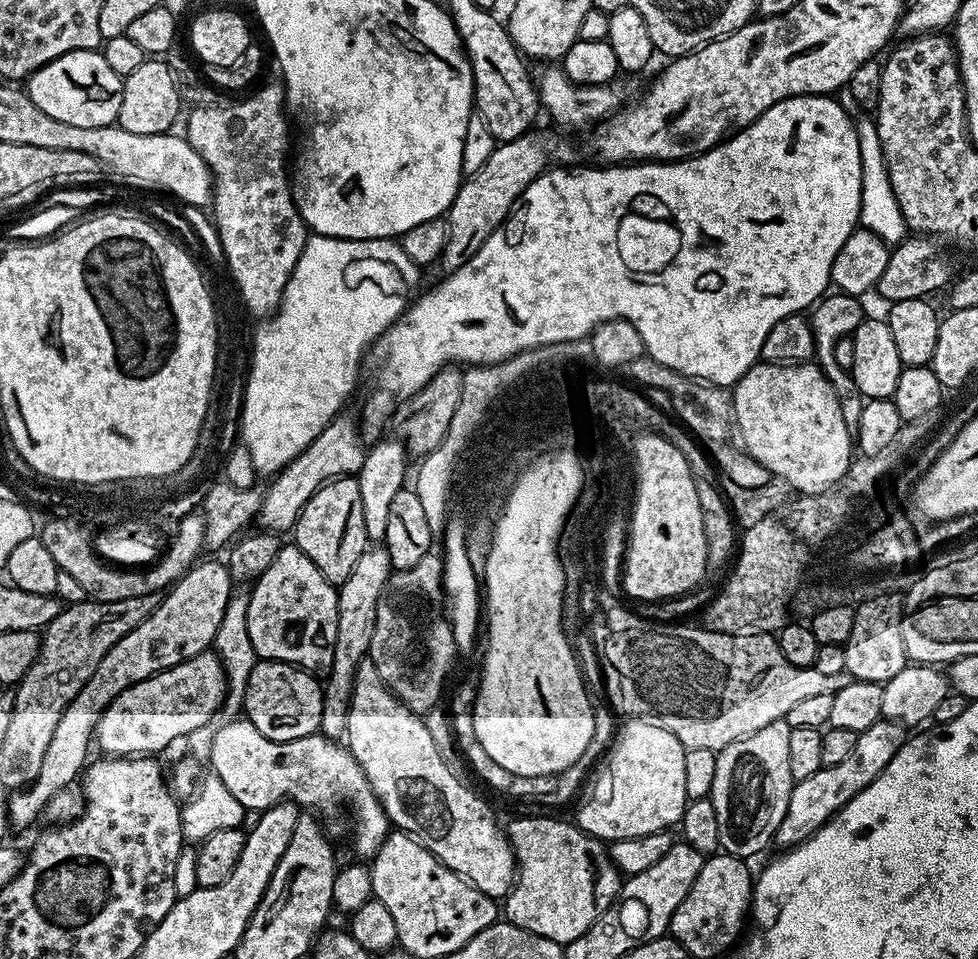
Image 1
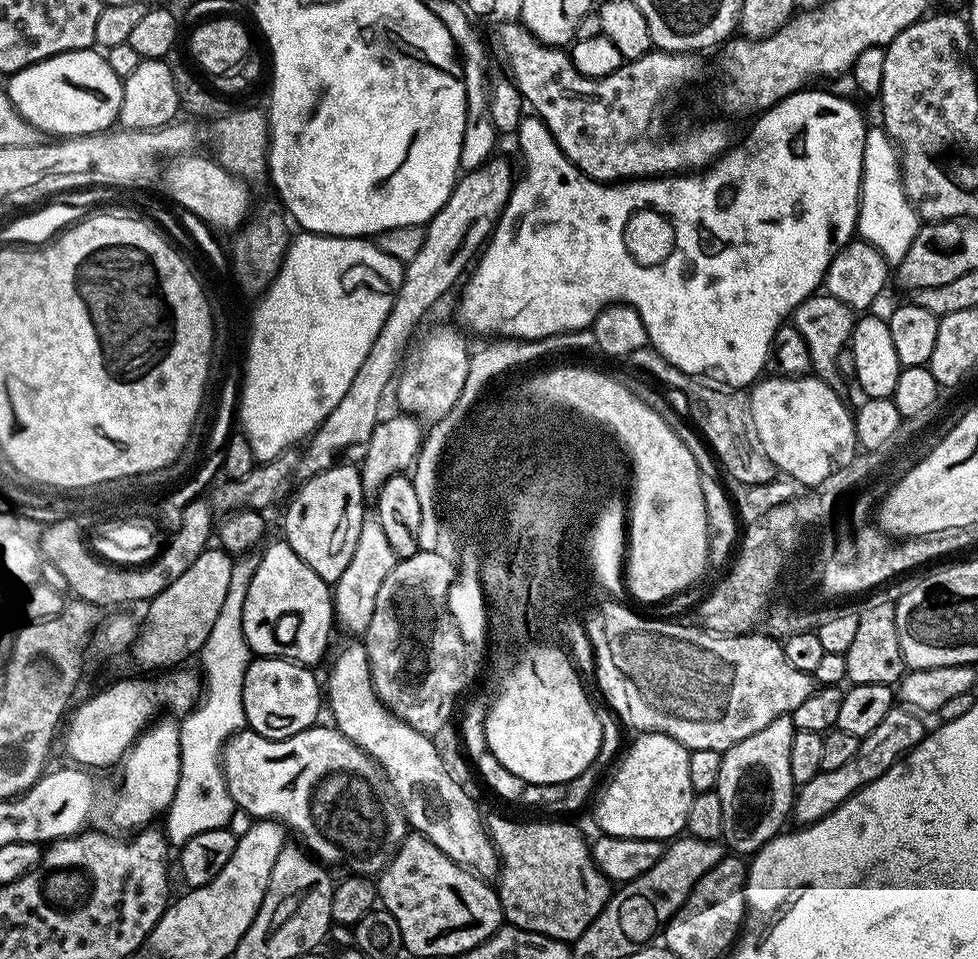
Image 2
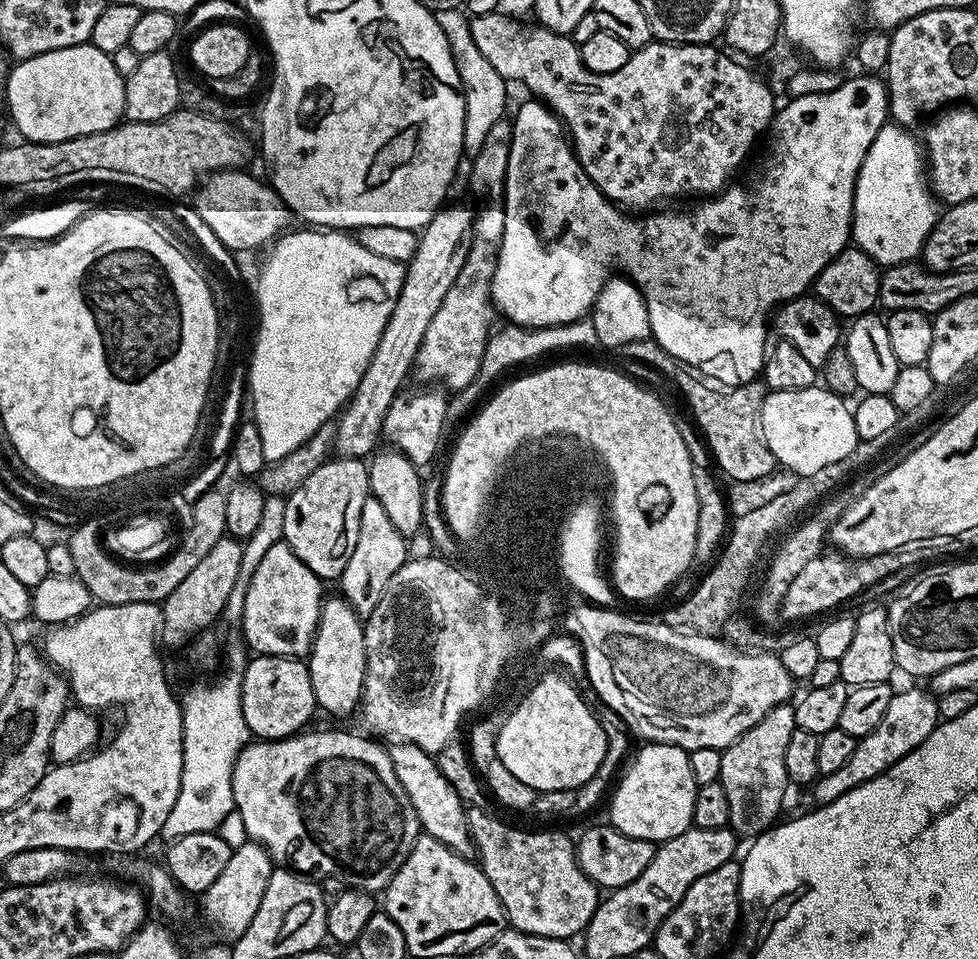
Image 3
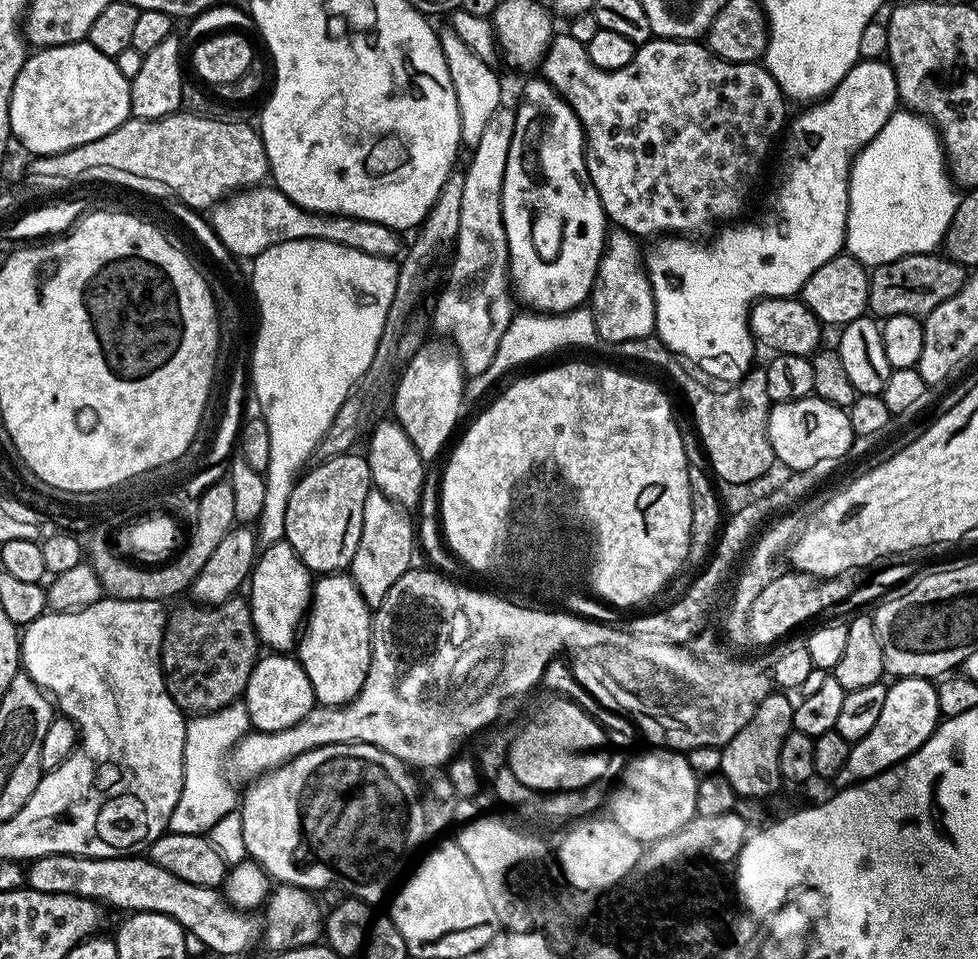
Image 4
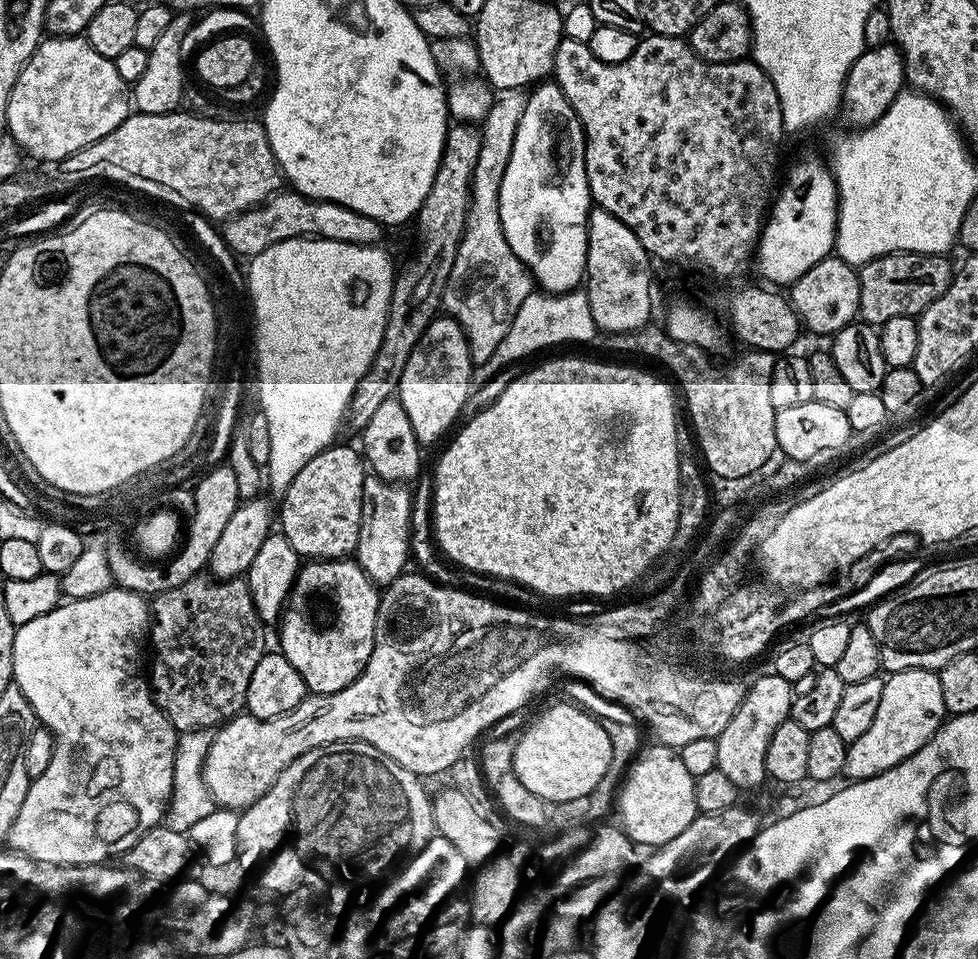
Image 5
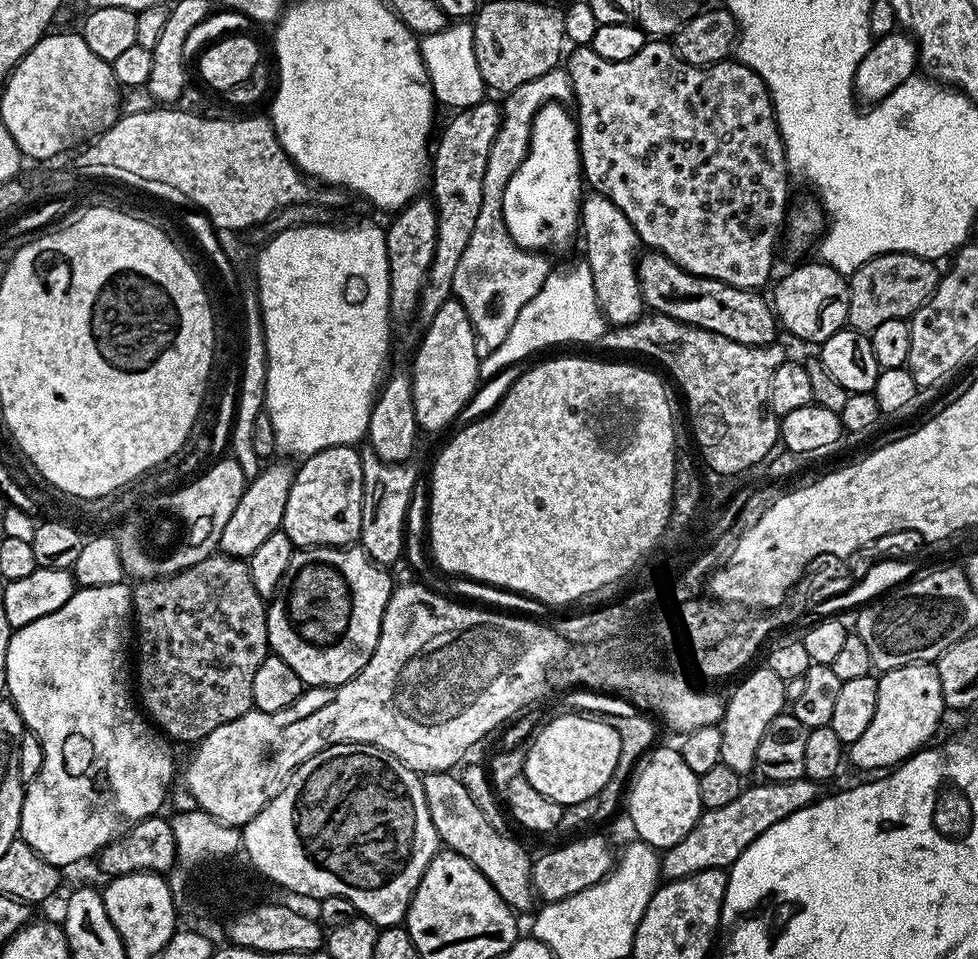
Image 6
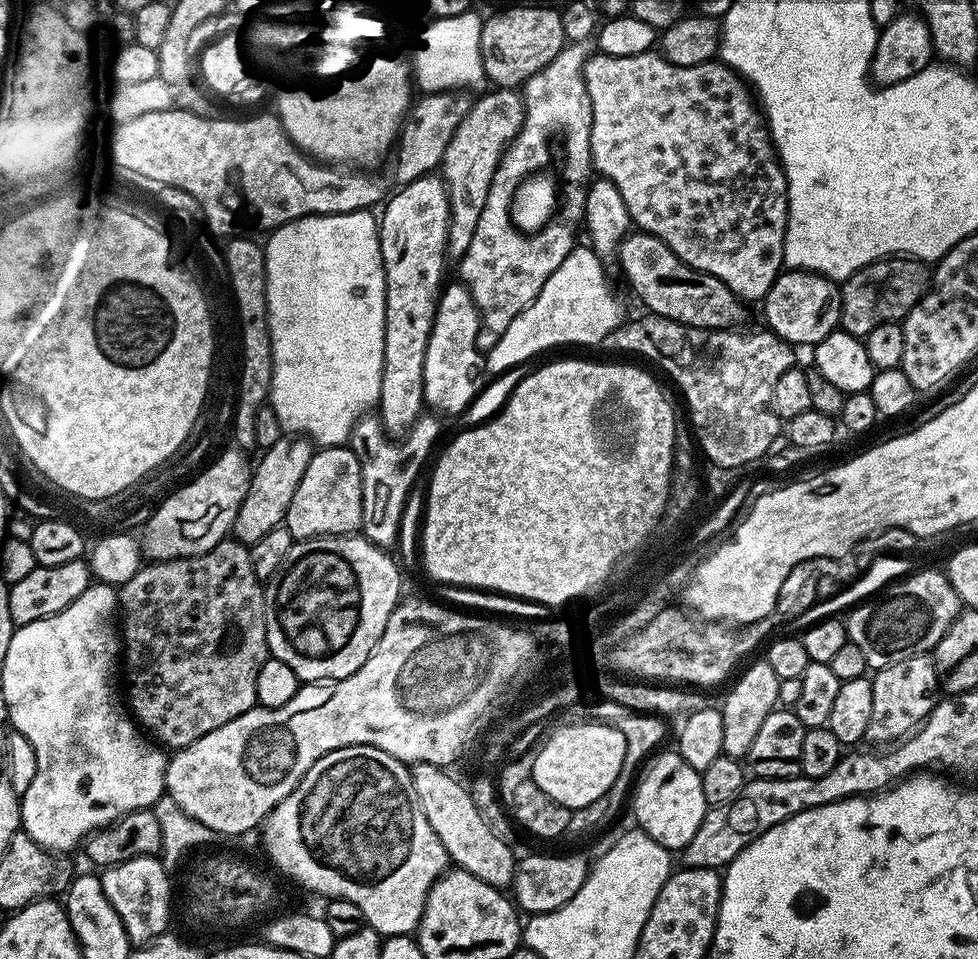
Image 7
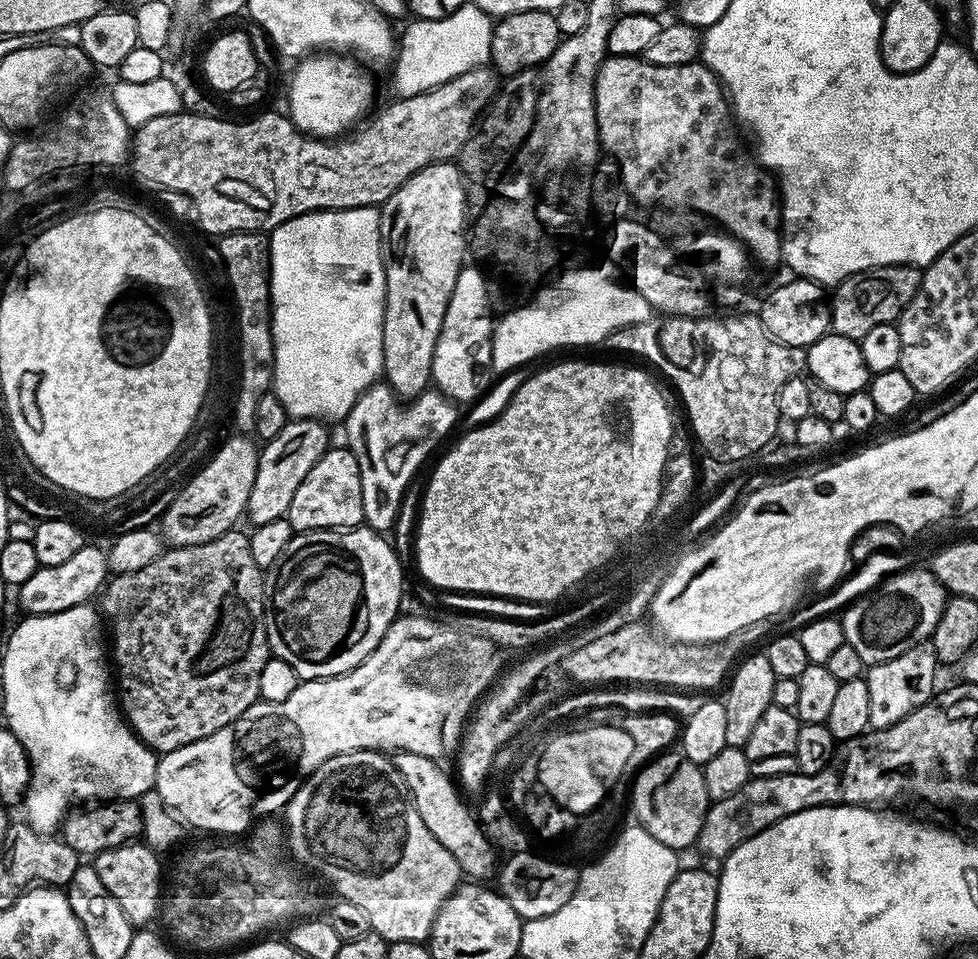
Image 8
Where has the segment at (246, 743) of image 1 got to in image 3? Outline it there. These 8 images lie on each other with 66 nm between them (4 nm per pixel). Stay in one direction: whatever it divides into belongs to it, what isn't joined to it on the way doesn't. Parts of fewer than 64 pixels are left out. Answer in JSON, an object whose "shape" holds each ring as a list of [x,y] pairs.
{"shape":[[[301,731],[295,736],[288,736],[284,740],[266,740],[263,742],[249,742],[237,754],[236,764],[232,767],[232,788],[235,811],[242,814],[242,822],[246,822],[246,834],[269,853],[273,861],[280,866],[290,866],[291,871],[309,878],[321,878],[337,875],[342,878],[347,887],[361,888],[363,892],[373,894],[383,893],[388,883],[398,874],[402,862],[410,854],[414,842],[422,835],[420,819],[406,794],[402,790],[402,782],[398,782],[398,774],[394,774],[394,762],[387,747],[383,748],[375,739],[367,735],[355,736],[352,732],[308,732]]]}

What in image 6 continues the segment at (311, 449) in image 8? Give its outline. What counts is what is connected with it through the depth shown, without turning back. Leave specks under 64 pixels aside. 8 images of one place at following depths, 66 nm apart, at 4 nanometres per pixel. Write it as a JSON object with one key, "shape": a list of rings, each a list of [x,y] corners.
{"shape":[[[276,463],[261,467],[258,475],[245,483],[242,498],[238,506],[234,506],[234,514],[230,514],[230,522],[226,522],[226,530],[222,530],[219,551],[223,555],[251,558],[254,550],[258,550],[258,546],[262,546],[262,542],[266,542],[270,534],[281,531],[286,514],[286,498],[290,498],[294,468],[293,465]]]}

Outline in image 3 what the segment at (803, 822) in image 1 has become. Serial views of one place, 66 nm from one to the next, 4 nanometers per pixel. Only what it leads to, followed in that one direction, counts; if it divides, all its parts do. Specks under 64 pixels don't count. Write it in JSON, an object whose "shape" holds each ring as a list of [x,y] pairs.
{"shape":[[[908,688],[905,692],[897,691],[890,698],[890,706],[886,706],[886,714],[882,714],[882,722],[878,722],[878,726],[874,726],[870,734],[857,739],[854,755],[841,768],[834,770],[834,774],[820,776],[816,783],[811,785],[810,792],[816,799],[815,803],[829,804],[842,798],[842,794],[870,782],[870,778],[878,778],[878,774],[894,766],[894,762],[906,758],[910,750],[922,746],[922,742],[926,742],[926,738],[935,730],[939,720],[938,700],[931,691],[923,692],[920,688]]]}

